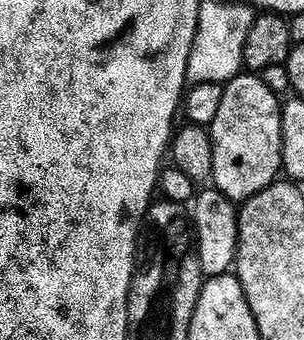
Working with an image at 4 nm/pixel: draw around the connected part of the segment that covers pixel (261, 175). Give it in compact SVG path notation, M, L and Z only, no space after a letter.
M239 75L223 86L221 107L210 126L212 134L212 176L211 180L225 193L223 196L232 203L243 203L257 197L262 191L275 185L282 173L284 163L284 115L282 101L263 81L263 76Z

